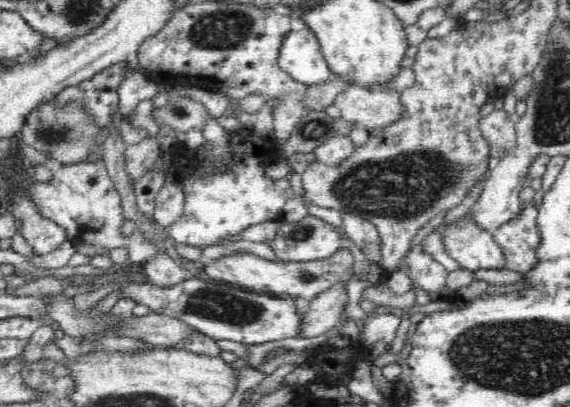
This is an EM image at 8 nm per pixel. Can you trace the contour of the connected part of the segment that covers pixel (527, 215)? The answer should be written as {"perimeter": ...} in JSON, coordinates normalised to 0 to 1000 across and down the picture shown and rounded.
{"perimeter":[[[935,494],[923,496],[909,533],[865,565],[865,585],[881,612],[888,666],[912,666],[919,671],[944,649],[940,614],[947,602],[947,565],[940,536],[944,509]]]}

